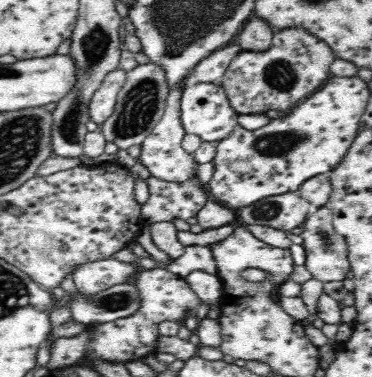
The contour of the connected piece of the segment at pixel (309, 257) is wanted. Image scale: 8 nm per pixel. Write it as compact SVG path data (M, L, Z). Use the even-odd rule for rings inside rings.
M326 206L314 209L301 227L303 231L300 236L303 238L302 246L306 257L304 266L313 275L313 279L325 284L331 281L345 281L347 273L351 270L349 246L343 235L335 231L332 211Z

